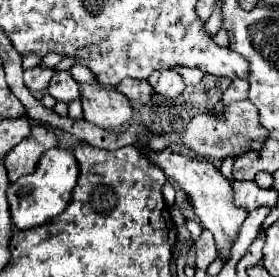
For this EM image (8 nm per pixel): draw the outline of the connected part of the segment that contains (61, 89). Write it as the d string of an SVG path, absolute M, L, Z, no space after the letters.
M56 72L50 80L50 86L48 86L48 92L56 98L56 100L62 100L62 102L70 102L74 98L80 96L80 86L74 82L72 74L70 72Z

